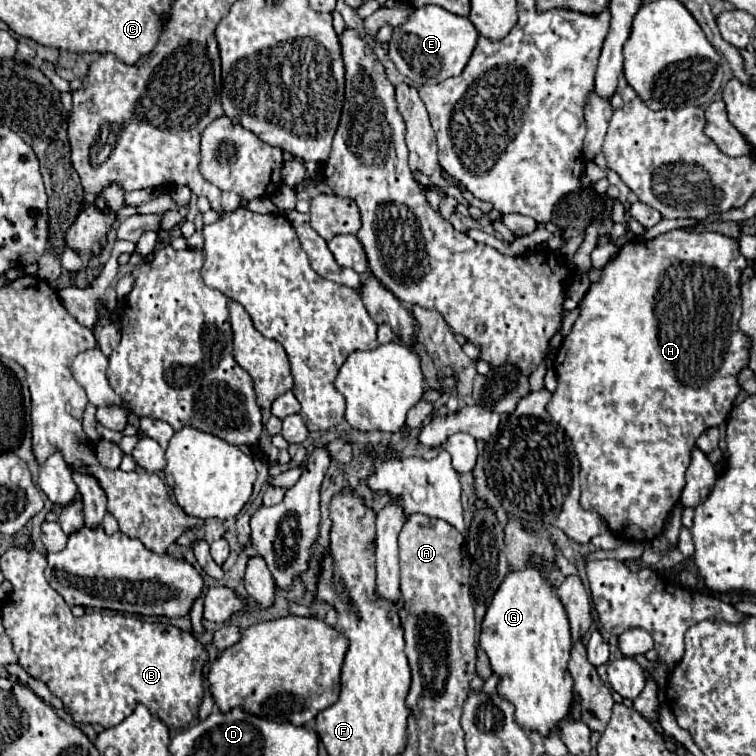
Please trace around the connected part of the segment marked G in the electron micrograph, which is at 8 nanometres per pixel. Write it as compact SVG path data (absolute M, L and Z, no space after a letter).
M535 566L509 572L499 584L483 618L481 648L499 676L497 694L515 706L515 720L525 730L549 734L569 712L573 680L567 670L571 656L571 632L567 612Z

